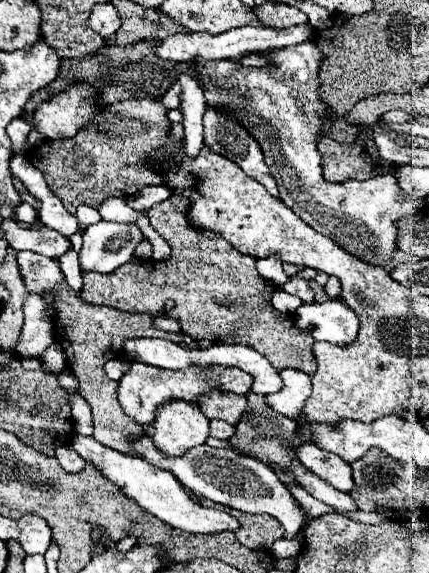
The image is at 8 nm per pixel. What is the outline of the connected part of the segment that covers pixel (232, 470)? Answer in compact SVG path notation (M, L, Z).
M149 436L137 438L131 446L135 448L135 452L141 454L143 460L157 464L163 470L175 472L175 476L197 496L205 496L221 506L229 506L229 508L235 508L235 510L241 510L247 514L271 514L271 516L275 516L283 524L284 539L295 538L295 534L307 522L305 510L291 496L291 492L283 486L283 482L273 474L273 470L251 456L239 454L235 450L221 450L221 448L211 448L207 444L201 444L201 446L191 448L181 458L169 458L153 446Z

